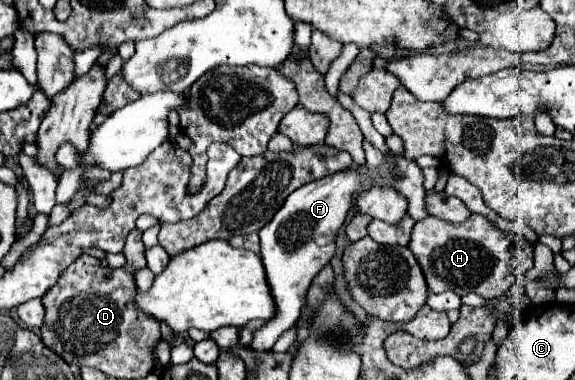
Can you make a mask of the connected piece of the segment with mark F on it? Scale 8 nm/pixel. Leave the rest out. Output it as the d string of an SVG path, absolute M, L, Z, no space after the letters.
M352 166L332 176L314 180L294 190L286 198L284 206L276 212L276 216L260 230L260 244L262 244L260 256L278 310L276 310L276 320L266 322L260 330L254 332L254 340L250 344L252 350L268 352L274 346L274 342L280 338L280 334L284 334L296 324L296 320L300 318L300 308L306 288L310 286L314 276L332 260L336 252L336 234L344 226L346 216L354 206L358 194L368 188L382 188L382 186L374 182L372 172L368 172L366 180L366 174L360 166L358 168Z

